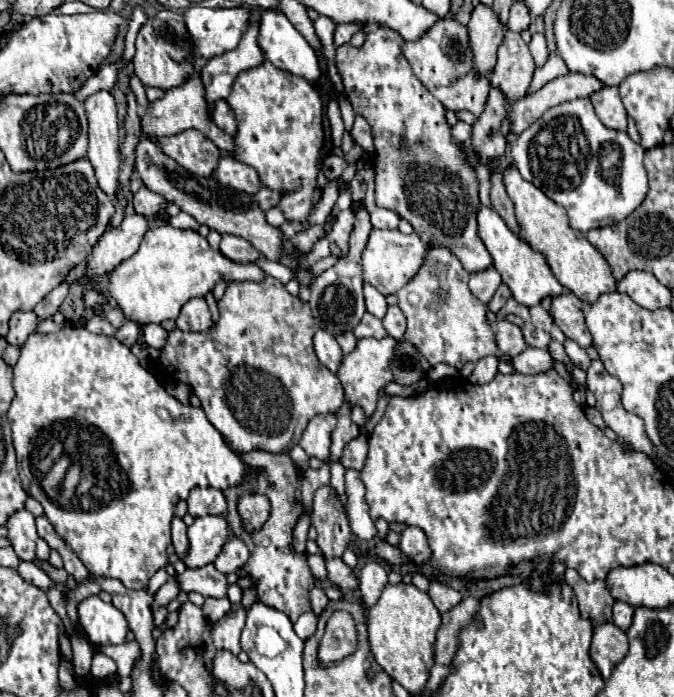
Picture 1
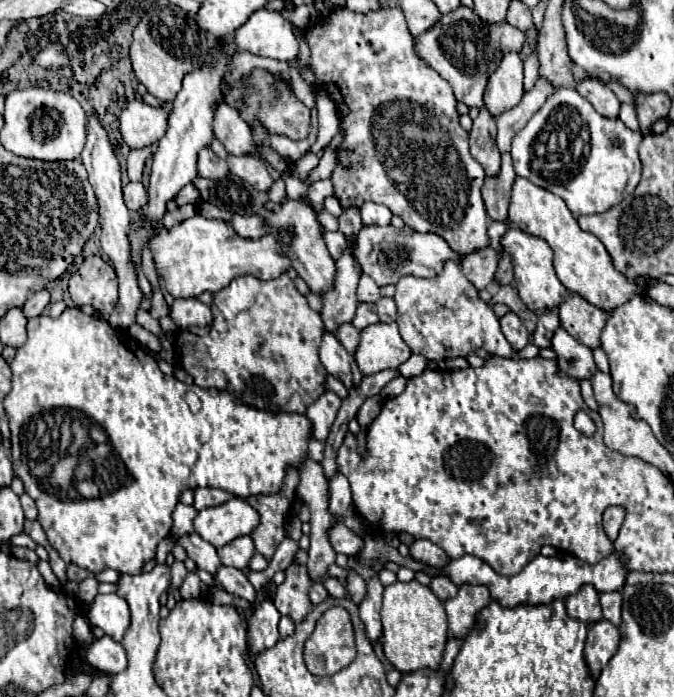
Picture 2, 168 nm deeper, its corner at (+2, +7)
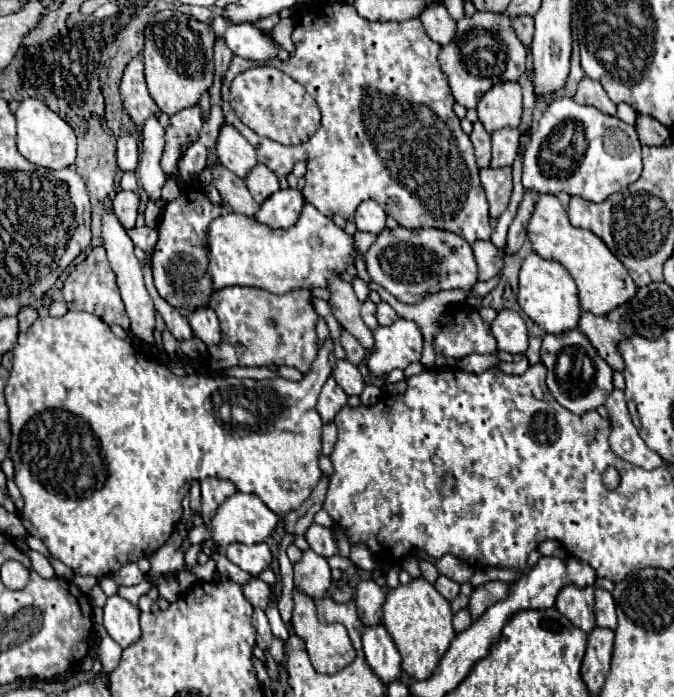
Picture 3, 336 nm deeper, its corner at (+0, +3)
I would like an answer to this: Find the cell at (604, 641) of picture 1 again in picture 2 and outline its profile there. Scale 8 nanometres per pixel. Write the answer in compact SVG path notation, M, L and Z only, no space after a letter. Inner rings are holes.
M602 619L602 621L596 621L596 623L588 625L584 659L586 659L586 665L590 669L592 679L598 679L602 667L616 653L618 643L620 643L620 631L610 621Z

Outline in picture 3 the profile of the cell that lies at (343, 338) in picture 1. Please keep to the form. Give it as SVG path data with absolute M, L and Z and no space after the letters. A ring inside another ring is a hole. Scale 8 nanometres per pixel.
M342 329L340 331L340 345L344 347L344 351L346 351L346 359L350 361L350 363L354 363L354 365L358 365L364 357L366 357L366 349L358 343L358 339L354 337L354 335L350 335L346 329Z

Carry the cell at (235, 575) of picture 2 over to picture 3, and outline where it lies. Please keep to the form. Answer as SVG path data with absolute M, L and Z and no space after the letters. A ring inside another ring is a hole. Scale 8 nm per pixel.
M258 577L246 581L246 583L242 585L242 593L244 593L244 597L246 597L254 607L266 609L268 597L270 597L270 587L268 587L264 581L260 581Z

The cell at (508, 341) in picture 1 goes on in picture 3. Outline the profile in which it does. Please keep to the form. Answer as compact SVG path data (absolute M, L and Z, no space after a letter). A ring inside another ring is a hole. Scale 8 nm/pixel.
M504 309L498 313L498 317L492 323L492 335L496 337L500 351L518 355L518 353L526 353L526 349L528 349L526 323L512 309Z

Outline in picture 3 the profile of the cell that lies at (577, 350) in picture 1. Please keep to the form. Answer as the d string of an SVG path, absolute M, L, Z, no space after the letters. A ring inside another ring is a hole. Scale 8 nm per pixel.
M564 331L558 335L544 335L542 343L542 363L548 369L546 385L560 405L570 409L576 415L582 415L590 409L604 405L604 397L614 389L612 387L612 369L608 363L592 349L590 341L578 331Z

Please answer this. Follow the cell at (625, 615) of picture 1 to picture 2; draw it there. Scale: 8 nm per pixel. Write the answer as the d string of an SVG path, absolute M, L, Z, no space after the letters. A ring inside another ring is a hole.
M618 591L612 593L600 593L600 605L602 605L602 613L604 619L608 619L614 625L620 625L622 617L620 617L620 609L622 609L622 595Z

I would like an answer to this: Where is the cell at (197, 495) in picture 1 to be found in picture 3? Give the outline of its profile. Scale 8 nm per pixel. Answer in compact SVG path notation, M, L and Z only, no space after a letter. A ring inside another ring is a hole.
M204 479L202 481L202 517L208 519L212 513L216 513L218 505L224 503L232 493L236 493L236 487L230 481L220 479Z

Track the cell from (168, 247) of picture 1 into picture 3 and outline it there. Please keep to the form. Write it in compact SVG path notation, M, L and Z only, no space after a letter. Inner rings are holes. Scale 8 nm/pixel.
M304 203L304 209L290 229L270 229L266 225L260 225L258 221L252 221L246 215L238 213L222 213L216 217L206 231L208 237L208 275L212 279L214 291L220 291L224 287L232 285L246 285L246 287L258 287L266 289L270 293L288 293L296 287L324 287L330 273L342 273L348 263L352 263L352 255L356 251L354 239L346 235L340 227L332 223L330 217L320 213L312 203Z

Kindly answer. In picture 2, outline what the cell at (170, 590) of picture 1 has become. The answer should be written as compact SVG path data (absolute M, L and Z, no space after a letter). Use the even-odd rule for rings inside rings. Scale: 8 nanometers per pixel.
M174 561L174 565L172 565L172 585L170 585L170 591L180 587L180 583L186 577L186 573L188 573L188 569L184 567L184 563L182 561Z

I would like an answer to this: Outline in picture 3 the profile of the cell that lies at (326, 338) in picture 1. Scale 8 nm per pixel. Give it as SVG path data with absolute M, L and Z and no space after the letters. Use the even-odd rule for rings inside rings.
M338 359L334 369L332 369L332 377L336 379L336 383L344 389L346 395L360 395L364 389L364 381L360 371L356 369L356 365L352 365L350 361L342 361Z

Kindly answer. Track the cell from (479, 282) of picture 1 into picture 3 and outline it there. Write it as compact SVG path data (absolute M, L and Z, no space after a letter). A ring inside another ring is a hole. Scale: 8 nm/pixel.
M476 241L472 245L472 251L474 251L474 259L478 263L478 281L488 281L502 269L504 261L498 255L492 241Z

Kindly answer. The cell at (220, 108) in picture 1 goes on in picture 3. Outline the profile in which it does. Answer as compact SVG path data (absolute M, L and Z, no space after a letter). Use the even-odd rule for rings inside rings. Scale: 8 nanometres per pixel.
M230 123L222 125L220 129L220 137L216 143L216 155L218 155L218 161L224 167L232 169L232 173L236 173L238 177L244 177L244 173L248 173L248 169L252 169L252 165L258 163L254 147Z

